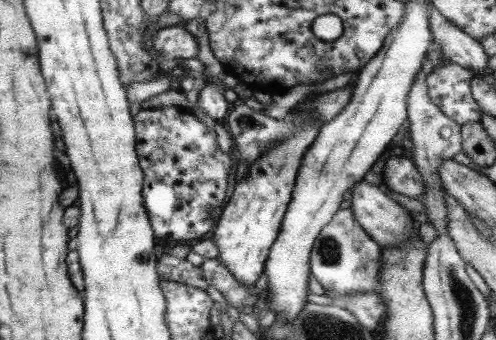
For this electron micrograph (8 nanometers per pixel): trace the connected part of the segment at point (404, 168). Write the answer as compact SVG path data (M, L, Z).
M391 155L384 165L383 173L384 183L389 190L420 200L424 184L413 160L401 155Z

